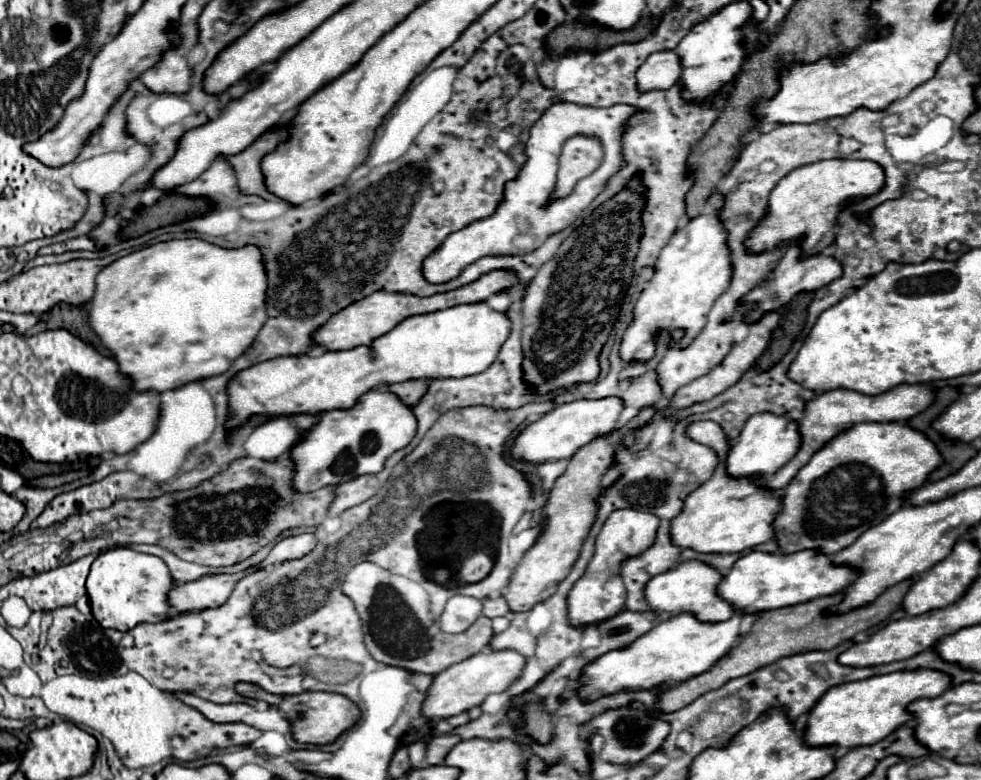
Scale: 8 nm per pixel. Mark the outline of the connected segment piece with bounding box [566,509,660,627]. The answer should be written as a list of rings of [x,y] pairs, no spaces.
[[[618,509],[614,511],[596,537],[596,551],[590,559],[584,575],[576,581],[576,585],[568,593],[568,623],[572,627],[588,627],[592,623],[602,623],[606,619],[616,617],[624,611],[626,587],[620,577],[620,563],[624,557],[640,555],[646,551],[656,537],[658,517],[652,513],[636,511],[636,509]]]

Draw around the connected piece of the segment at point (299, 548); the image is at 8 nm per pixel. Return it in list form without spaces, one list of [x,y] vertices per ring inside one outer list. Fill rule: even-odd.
[[[302,533],[278,541],[270,551],[270,563],[282,563],[290,559],[300,559],[316,547],[316,537],[312,533]]]

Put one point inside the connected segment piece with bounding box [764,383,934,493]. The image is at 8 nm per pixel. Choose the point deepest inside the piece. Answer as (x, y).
(824, 416)

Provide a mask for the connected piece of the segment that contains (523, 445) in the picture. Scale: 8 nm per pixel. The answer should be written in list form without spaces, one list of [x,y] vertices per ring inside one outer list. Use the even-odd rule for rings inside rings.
[[[606,397],[598,401],[570,401],[556,405],[552,411],[542,415],[538,421],[530,423],[510,445],[510,455],[516,461],[526,461],[532,465],[540,465],[546,461],[570,459],[580,447],[588,445],[590,441],[604,437],[616,429],[618,417],[622,413],[622,401],[618,397]]]

